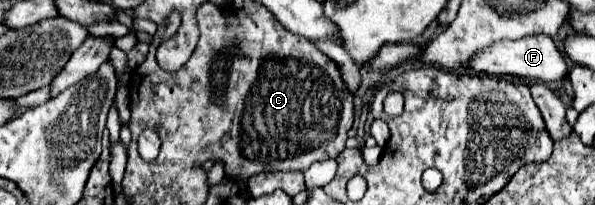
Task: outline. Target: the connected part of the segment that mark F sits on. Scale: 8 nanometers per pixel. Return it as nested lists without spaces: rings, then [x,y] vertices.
[[[530,35],[522,37],[518,41],[498,41],[492,43],[490,47],[474,53],[468,61],[466,67],[476,71],[476,73],[488,73],[488,75],[512,75],[512,77],[522,77],[522,79],[534,79],[534,81],[562,81],[566,77],[566,59],[564,55],[556,49],[554,41],[548,35]]]

